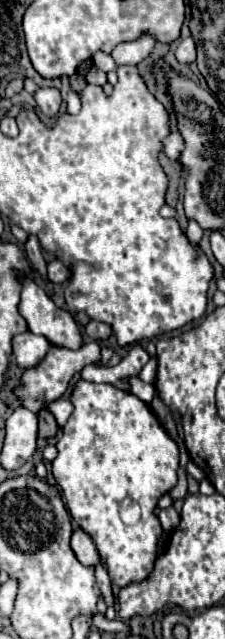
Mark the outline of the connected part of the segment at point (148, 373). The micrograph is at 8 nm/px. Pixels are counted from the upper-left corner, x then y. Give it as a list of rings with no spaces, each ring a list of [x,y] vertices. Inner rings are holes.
[[[151,358],[151,360],[143,366],[143,370],[141,370],[139,378],[141,378],[143,382],[153,384],[153,382],[155,382],[155,376],[157,376],[157,360],[155,360],[155,358]]]

